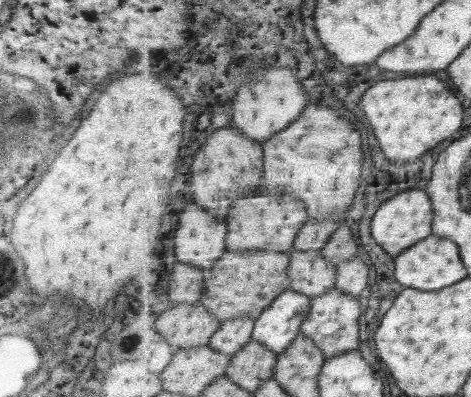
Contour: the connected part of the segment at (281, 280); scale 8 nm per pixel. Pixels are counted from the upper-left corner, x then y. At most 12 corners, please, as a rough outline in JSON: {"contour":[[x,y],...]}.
{"contour":[[230,251],[206,276],[223,323],[257,321],[293,285],[285,252]]}

